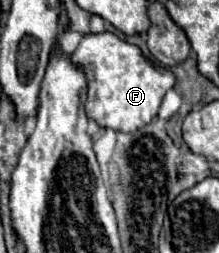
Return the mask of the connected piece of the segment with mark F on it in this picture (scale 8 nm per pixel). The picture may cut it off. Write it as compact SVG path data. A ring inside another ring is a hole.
M111 32L83 36L77 50L71 54L71 62L81 68L87 78L87 116L101 128L117 132L137 132L147 126L157 116L165 92L175 84L170 69L155 66L137 46L127 44Z

